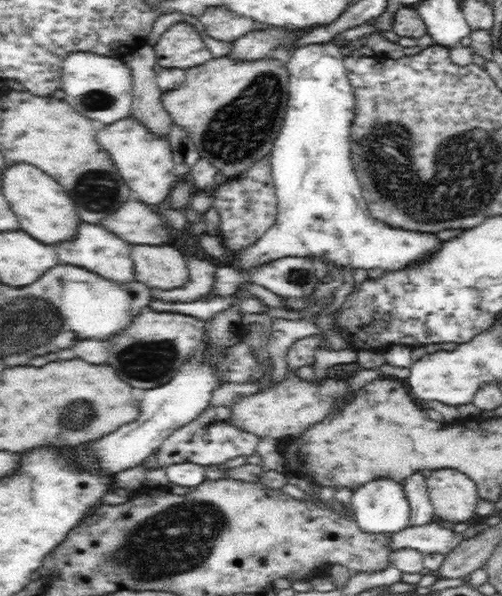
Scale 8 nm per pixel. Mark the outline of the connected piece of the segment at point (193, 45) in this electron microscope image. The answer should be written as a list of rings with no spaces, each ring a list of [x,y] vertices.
[[[175,22],[155,46],[155,62],[161,68],[191,69],[213,60],[199,32],[187,22]]]

